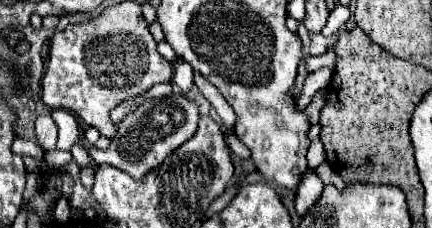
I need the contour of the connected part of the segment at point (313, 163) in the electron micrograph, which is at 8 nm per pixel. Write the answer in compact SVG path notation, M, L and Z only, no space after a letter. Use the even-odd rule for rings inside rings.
M314 140L314 142L312 142L312 146L310 146L310 150L308 150L308 164L310 164L310 168L312 168L312 170L314 170L314 168L318 168L324 160L326 160L324 146L322 146L322 142L320 142L320 140Z

